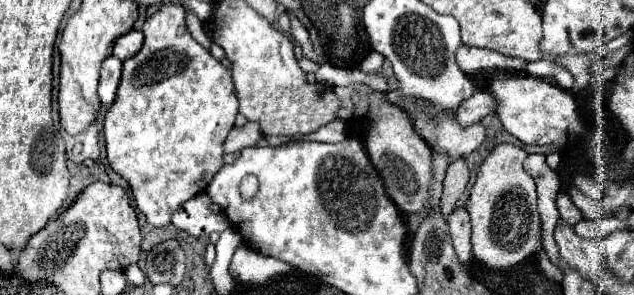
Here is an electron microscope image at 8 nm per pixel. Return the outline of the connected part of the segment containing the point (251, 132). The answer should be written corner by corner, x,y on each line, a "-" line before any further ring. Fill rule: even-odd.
245,123
243,127
233,127
223,143
223,151
225,153
239,153
245,147
257,145
257,141
261,139
259,133
259,125
255,123

